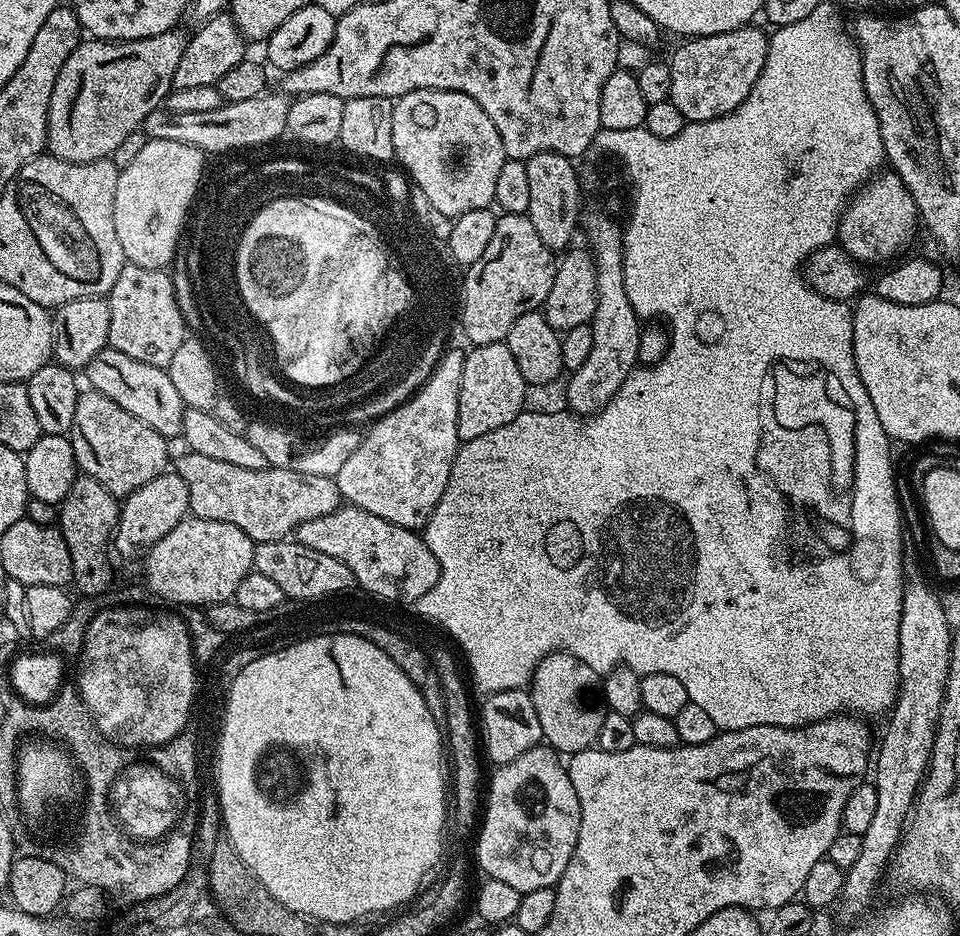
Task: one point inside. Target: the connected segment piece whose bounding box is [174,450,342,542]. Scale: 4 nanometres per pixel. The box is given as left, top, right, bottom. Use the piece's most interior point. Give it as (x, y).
(269, 504)

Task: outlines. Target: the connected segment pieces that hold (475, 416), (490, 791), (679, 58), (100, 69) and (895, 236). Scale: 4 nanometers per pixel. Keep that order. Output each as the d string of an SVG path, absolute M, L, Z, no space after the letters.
M507 343L478 344L471 351L464 357L462 386L458 394L458 438L461 442L482 438L482 434L490 434L490 430L498 430L498 426L514 422L516 415L526 408L524 404L526 385L522 378L522 370L518 370L518 362L514 362L514 354L510 354Z
M537 746L514 758L514 762L499 765L495 771L492 785L489 788L487 785L486 788L486 807L483 809L482 823L478 828L480 837L476 840L476 860L485 872L483 875L487 879L506 882L521 893L551 888L562 878L574 854L580 825L578 794L574 794L574 786L568 777L565 761L555 748Z
M756 26L735 28L722 34L709 36L693 36L685 39L684 44L673 56L670 56L670 99L678 110L682 110L685 121L713 120L719 116L730 114L754 90L762 70L766 66L770 36Z
M173 30L154 34L150 38L137 40L97 40L85 39L66 58L58 82L54 82L54 94L50 94L50 110L48 111L48 143L47 151L59 160L75 164L89 164L95 160L112 158L118 146L130 134L141 131L146 114L161 107L173 91L172 79L178 62L182 59L182 50L186 50L189 33Z
M884 171L873 175L867 181L869 184L865 183L847 201L839 218L839 247L843 248L853 260L864 266L898 255L907 246L916 224L918 228L918 213L914 198L906 190L904 183L897 178L895 172Z

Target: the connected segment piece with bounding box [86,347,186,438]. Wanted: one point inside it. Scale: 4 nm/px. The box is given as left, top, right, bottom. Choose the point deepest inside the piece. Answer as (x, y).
(146, 391)

